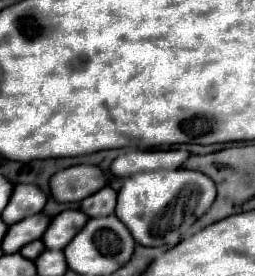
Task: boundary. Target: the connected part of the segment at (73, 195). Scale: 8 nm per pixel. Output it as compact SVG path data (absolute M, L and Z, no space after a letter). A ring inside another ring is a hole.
M75 165L57 171L51 181L51 197L59 203L79 203L107 185L105 175L95 165Z

